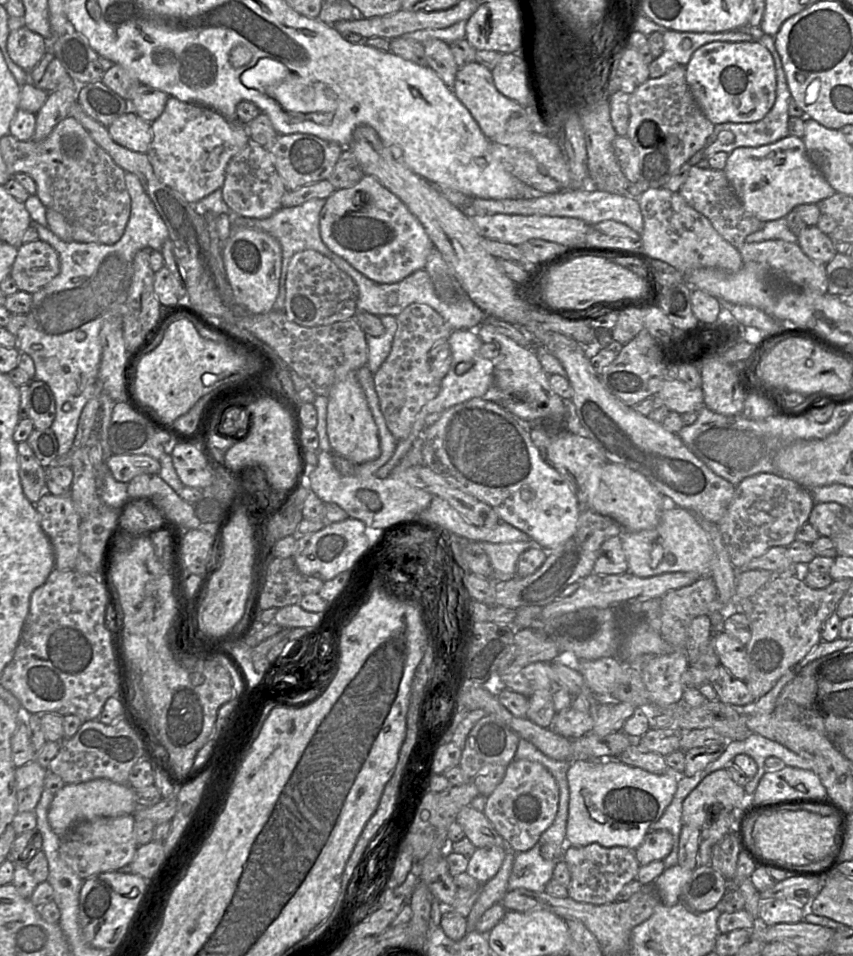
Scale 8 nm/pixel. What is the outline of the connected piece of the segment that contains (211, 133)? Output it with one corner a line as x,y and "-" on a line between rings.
169,96
163,113
151,123
151,129
152,141
147,154
156,176
190,203
196,203
222,188
229,161
250,141
247,128
243,123
231,123
210,107
183,102
172,96

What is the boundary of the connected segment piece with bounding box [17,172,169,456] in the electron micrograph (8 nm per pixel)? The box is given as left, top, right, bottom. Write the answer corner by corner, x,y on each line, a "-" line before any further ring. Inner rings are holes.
125,172
125,184
128,190
128,193
131,198
131,211
130,211
130,217
127,222
125,231
121,239
112,245
106,245
106,244
100,244
100,243
82,243
82,242
76,242
76,241
64,241
60,239
57,235
55,235
48,227
44,227
41,224
33,221
31,219
30,226
34,227
39,235
39,240
45,241
48,244
50,244
58,253
59,260
60,260
60,271
59,273
43,288
41,288
39,291
33,293
33,301
31,305
31,309
29,313
27,314
27,321
25,326
19,331
19,334
17,335
17,349
21,353
28,354
34,361
35,365
35,376
32,380
40,380
48,384
50,387
54,398
55,398
55,404
56,404
56,416
55,419
51,425
51,429
54,432
57,441
58,441
58,456
65,455
72,447
73,441
76,435
77,427
78,427
78,421
80,418
80,415
82,413
83,408
87,404
87,402
94,397
95,395
95,382
98,377
98,370
99,370
99,364
101,361
102,356
102,347
100,342
100,331
102,328
103,323
108,317
122,317
122,329
123,329
123,315
124,315
124,304
127,300
128,294
129,294
129,288
132,282
133,277
133,259
135,254
146,248
150,247
155,250
161,251
162,245
166,239
169,238
169,232
166,227
166,224
164,223
163,219
157,212
153,202
149,198
149,196
144,191
140,180
137,178
136,175
130,172
-
65,402
70,402
72,404
72,410
69,412
63,411
62,407

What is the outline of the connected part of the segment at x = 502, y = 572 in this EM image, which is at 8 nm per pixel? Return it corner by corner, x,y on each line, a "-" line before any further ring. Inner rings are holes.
532,539
529,542
490,543
480,542
488,555
494,581
507,581
516,577
516,564
519,556
531,547
539,547

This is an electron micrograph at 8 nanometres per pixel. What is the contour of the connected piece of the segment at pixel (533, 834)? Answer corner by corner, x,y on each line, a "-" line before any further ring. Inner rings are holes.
513,760
506,766
501,783
487,797
484,814
513,852
526,852
553,823
558,810
559,787
552,774
540,763

